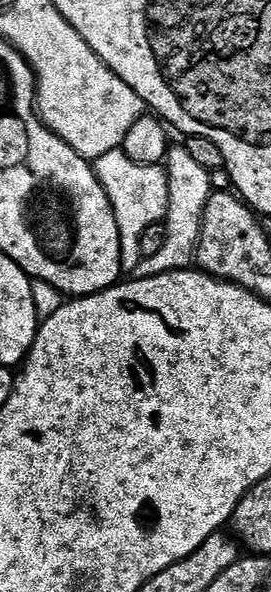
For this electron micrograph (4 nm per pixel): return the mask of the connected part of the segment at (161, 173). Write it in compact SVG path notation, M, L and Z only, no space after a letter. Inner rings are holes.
M124 148L107 151L107 155L92 162L95 175L107 191L107 199L115 211L115 223L119 223L121 240L121 268L126 274L137 272L137 264L142 261L141 240L147 227L164 222L169 206L169 175L161 165L144 165L127 159Z

